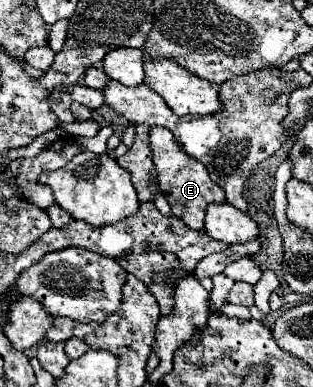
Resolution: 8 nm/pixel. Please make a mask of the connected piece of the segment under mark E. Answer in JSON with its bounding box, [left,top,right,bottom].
[149,127,225,229]

